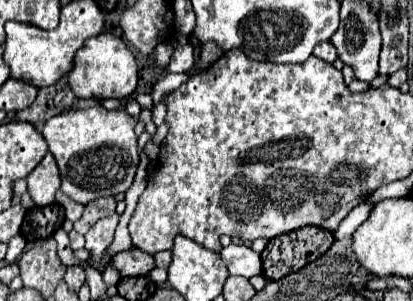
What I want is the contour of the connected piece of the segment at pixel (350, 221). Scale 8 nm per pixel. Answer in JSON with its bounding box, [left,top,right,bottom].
[334,202,374,238]

